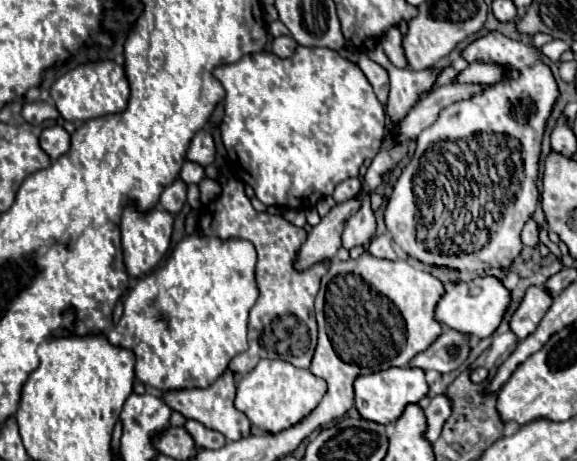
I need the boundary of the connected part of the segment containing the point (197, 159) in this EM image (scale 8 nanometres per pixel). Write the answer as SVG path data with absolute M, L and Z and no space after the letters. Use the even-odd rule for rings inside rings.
M202 129L194 135L194 139L188 147L186 159L194 161L194 163L200 163L204 167L208 167L214 161L214 139L206 129Z

